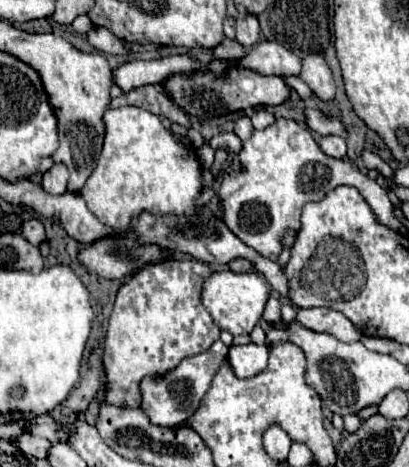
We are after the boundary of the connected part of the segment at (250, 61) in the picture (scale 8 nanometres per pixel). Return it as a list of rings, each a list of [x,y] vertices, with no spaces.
[[[263,41],[249,51],[237,67],[247,67],[261,75],[299,75],[301,59],[281,43]]]

